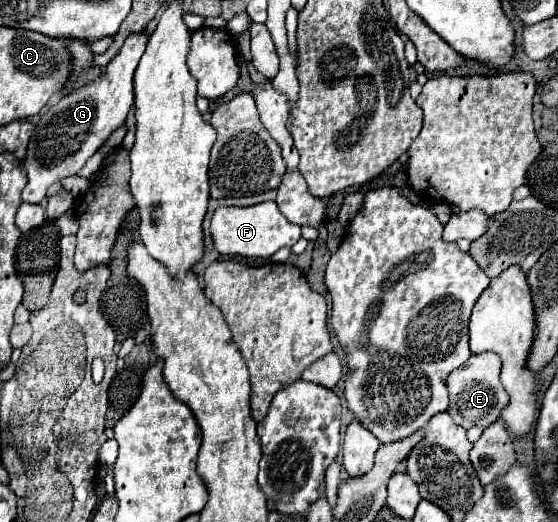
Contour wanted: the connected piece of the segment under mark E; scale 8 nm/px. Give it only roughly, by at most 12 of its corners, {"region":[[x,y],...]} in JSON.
{"region":[[473,354],[451,372],[447,412],[487,428],[509,404],[497,354]]}

